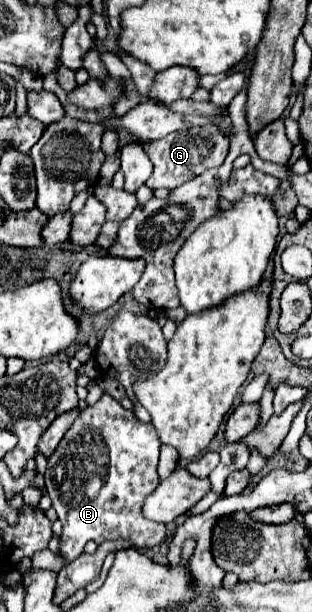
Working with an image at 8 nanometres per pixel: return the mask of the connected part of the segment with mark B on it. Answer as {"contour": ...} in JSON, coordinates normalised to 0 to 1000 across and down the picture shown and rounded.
{"contour":[[[330,647],[304,663],[260,670],[247,690],[189,722],[183,735],[151,755],[151,807],[170,817],[170,830],[202,856],[196,873],[196,908],[221,918],[247,912],[285,882],[324,889],[337,882],[407,882],[426,895],[490,895],[529,879],[529,856],[490,853],[458,843],[458,820],[510,794],[503,752],[510,752],[510,716],[484,693],[452,693],[420,670],[401,670],[369,650]]]}

